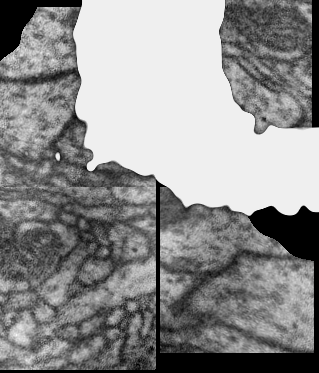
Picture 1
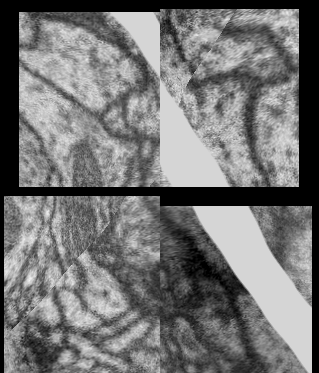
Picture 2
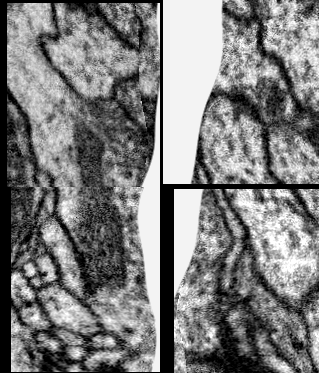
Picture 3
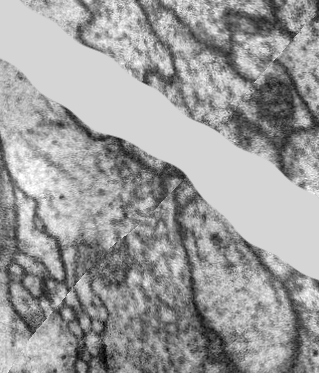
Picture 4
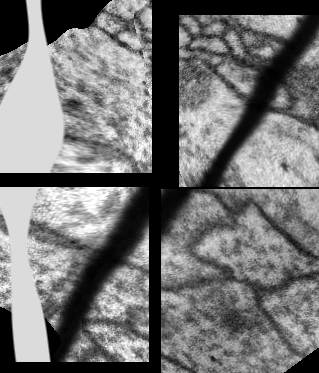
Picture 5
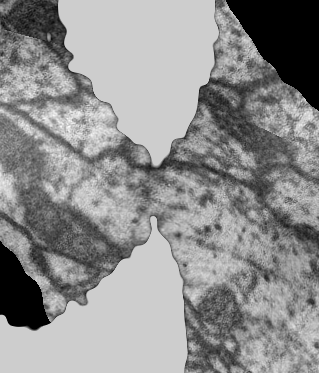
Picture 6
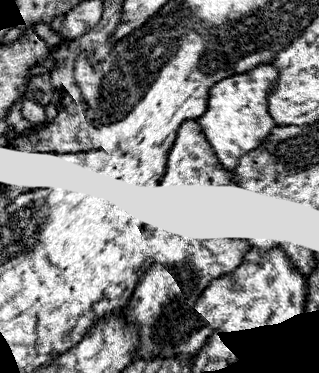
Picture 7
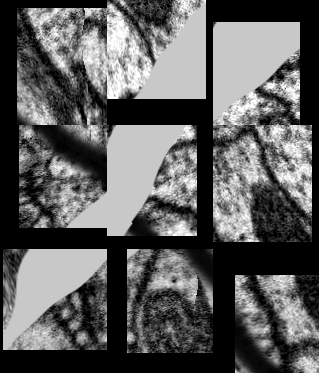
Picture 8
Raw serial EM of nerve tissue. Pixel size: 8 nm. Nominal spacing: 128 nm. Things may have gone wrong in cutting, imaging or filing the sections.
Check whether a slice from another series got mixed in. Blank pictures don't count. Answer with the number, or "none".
none

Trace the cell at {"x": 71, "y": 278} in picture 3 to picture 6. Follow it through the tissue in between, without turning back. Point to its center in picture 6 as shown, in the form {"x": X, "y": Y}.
{"x": 65, "y": 270}

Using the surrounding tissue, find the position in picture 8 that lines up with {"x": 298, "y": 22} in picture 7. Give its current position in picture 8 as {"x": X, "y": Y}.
{"x": 23, "y": 13}

